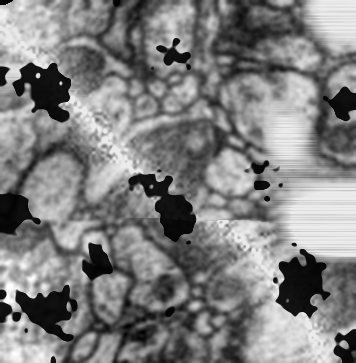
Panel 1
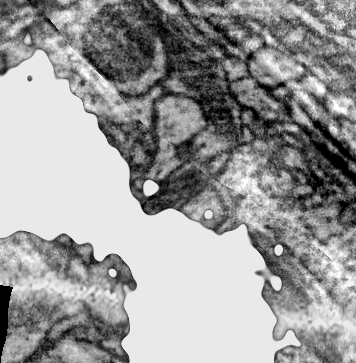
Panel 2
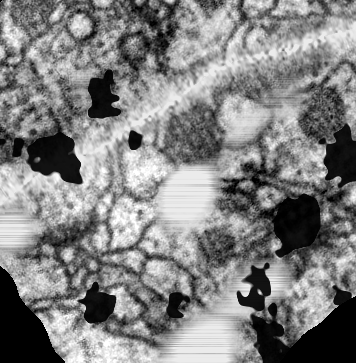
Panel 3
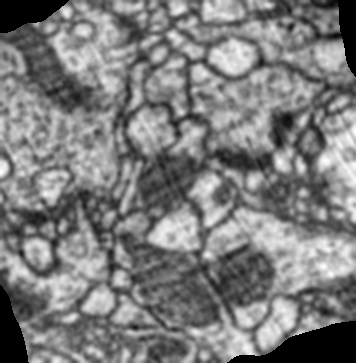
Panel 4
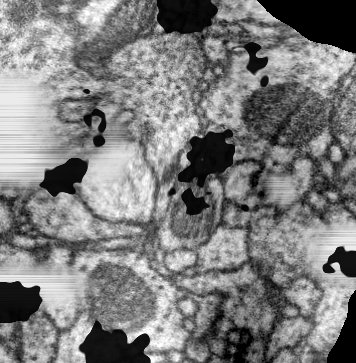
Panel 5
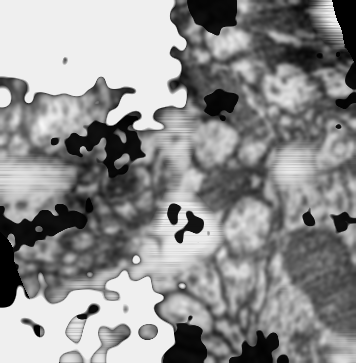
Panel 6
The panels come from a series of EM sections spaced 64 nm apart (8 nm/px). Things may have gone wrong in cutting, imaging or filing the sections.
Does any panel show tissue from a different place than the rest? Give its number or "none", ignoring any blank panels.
1

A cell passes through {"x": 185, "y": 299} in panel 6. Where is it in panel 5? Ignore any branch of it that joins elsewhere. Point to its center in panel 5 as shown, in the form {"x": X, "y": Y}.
{"x": 59, "y": 306}

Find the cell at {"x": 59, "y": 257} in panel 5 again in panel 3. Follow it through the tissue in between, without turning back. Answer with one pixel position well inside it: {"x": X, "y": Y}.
{"x": 133, "y": 259}

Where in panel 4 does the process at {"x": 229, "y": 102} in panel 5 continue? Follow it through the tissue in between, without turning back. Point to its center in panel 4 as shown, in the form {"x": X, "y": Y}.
{"x": 82, "y": 260}

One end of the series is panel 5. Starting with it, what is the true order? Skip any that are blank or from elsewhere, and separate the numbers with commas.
5, 3, 4, 6, 2

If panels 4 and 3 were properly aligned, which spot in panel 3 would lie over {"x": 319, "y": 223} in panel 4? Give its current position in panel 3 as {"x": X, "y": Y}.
{"x": 341, "y": 206}

